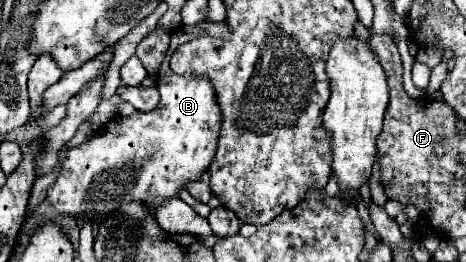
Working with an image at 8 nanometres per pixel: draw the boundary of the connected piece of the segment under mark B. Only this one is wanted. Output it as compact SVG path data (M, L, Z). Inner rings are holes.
M166 55L158 72L160 102L152 112L136 112L130 118L114 118L98 132L98 136L88 138L84 144L68 150L60 176L48 190L48 200L58 212L68 212L82 220L90 218L94 224L98 224L108 212L118 210L124 202L140 200L150 208L156 208L160 202L178 196L178 188L184 188L190 180L198 180L200 172L208 168L216 152L222 120L220 106L216 104L214 84L208 76L188 78L172 72L169 61Z

